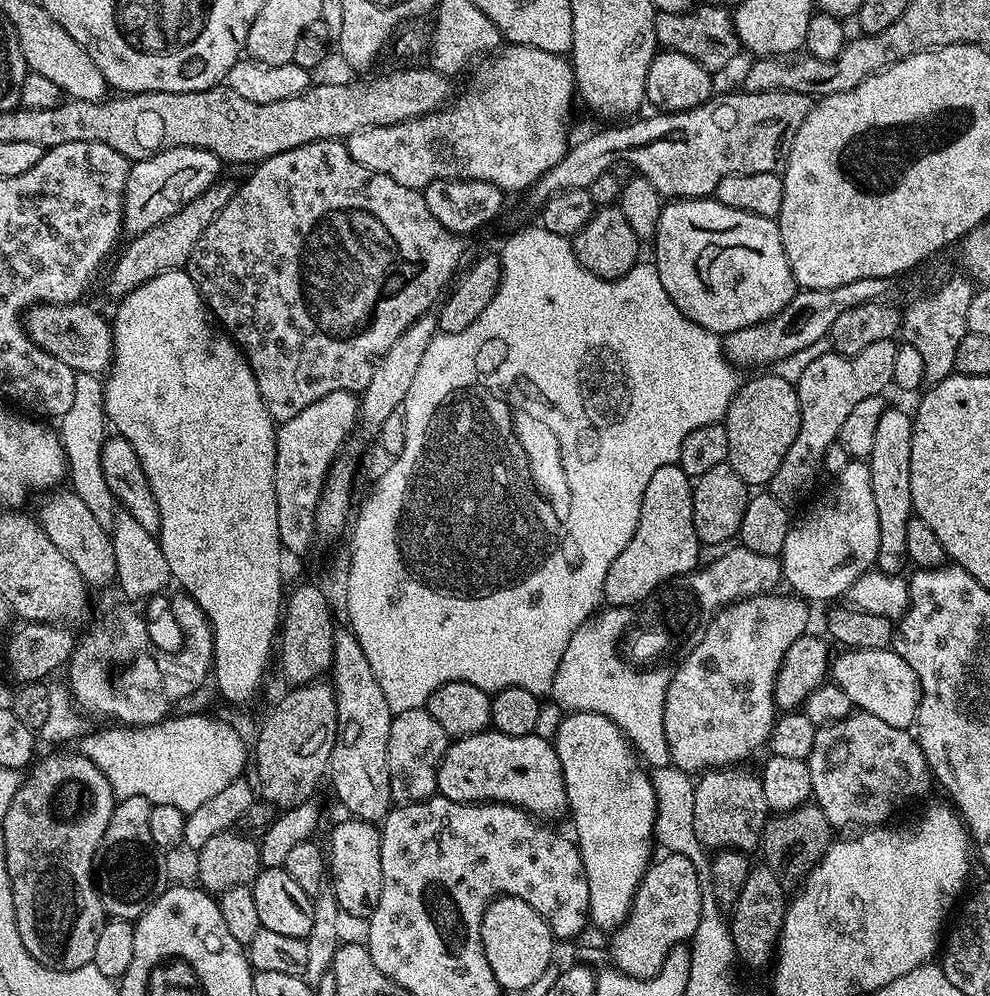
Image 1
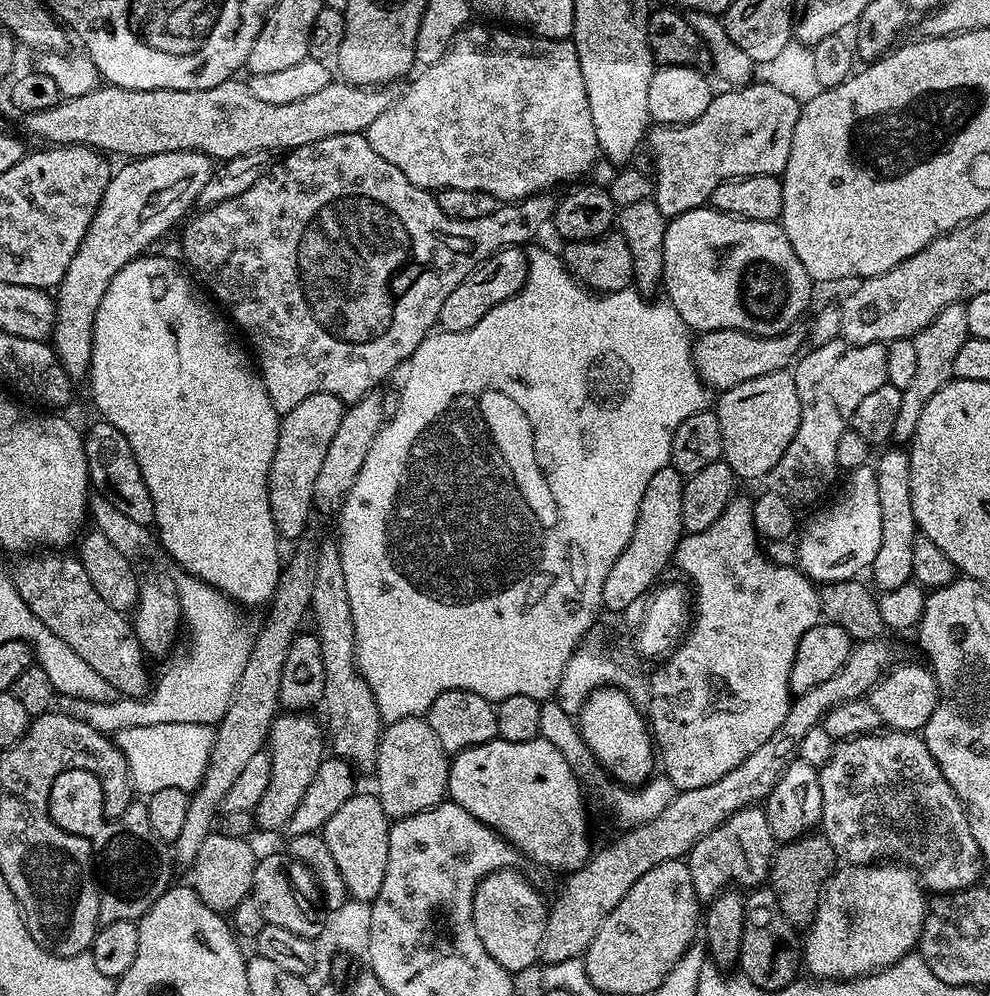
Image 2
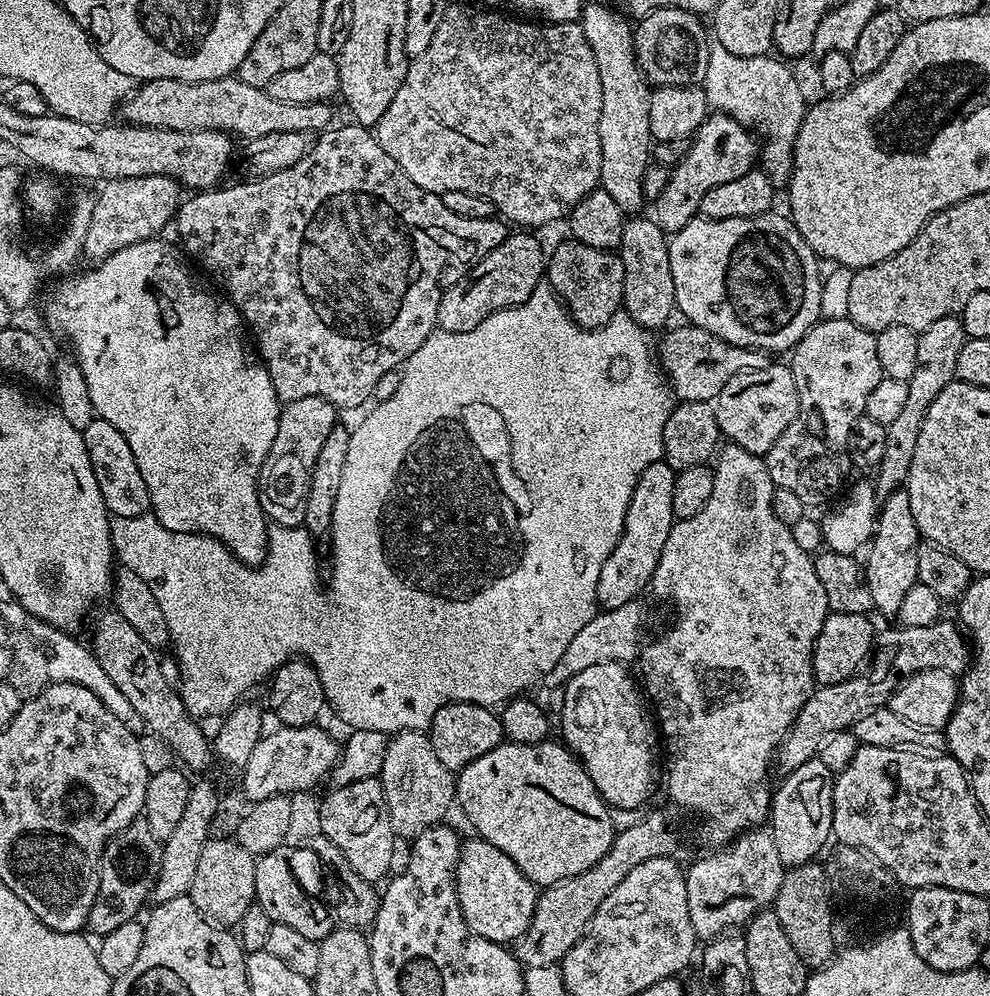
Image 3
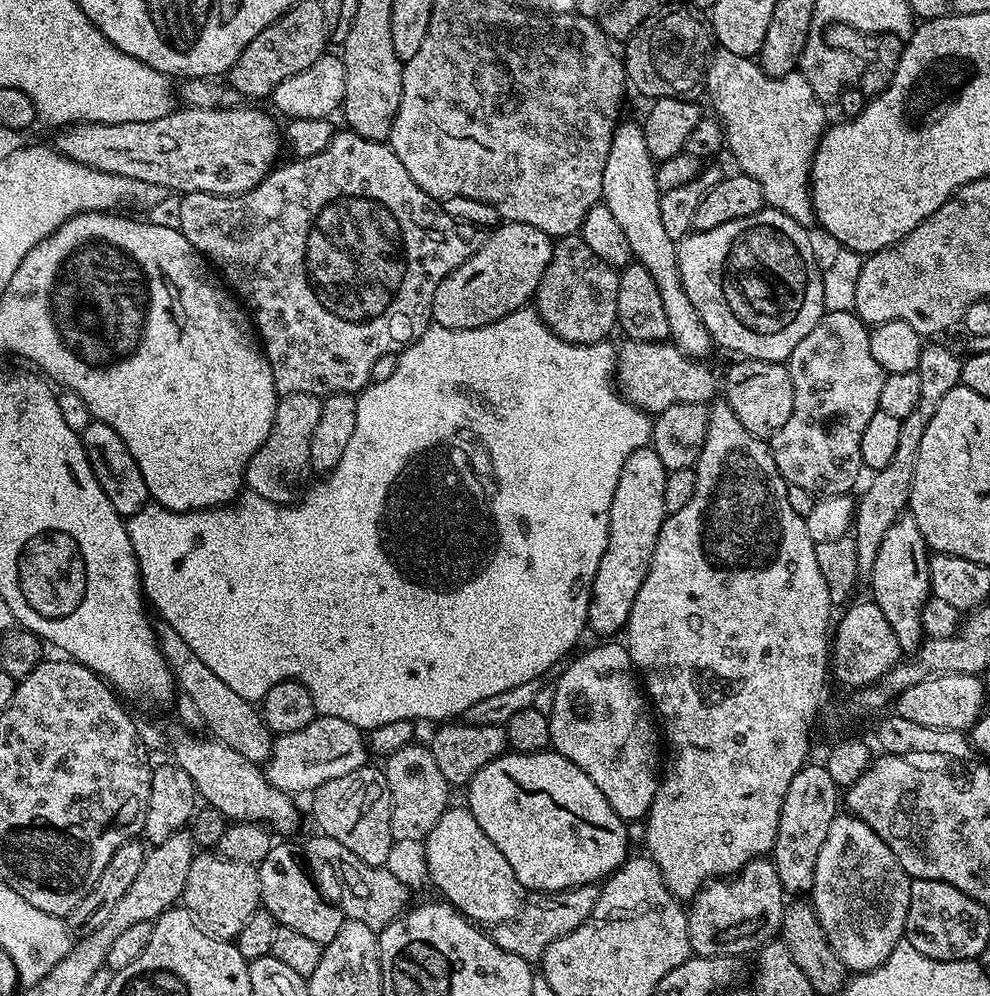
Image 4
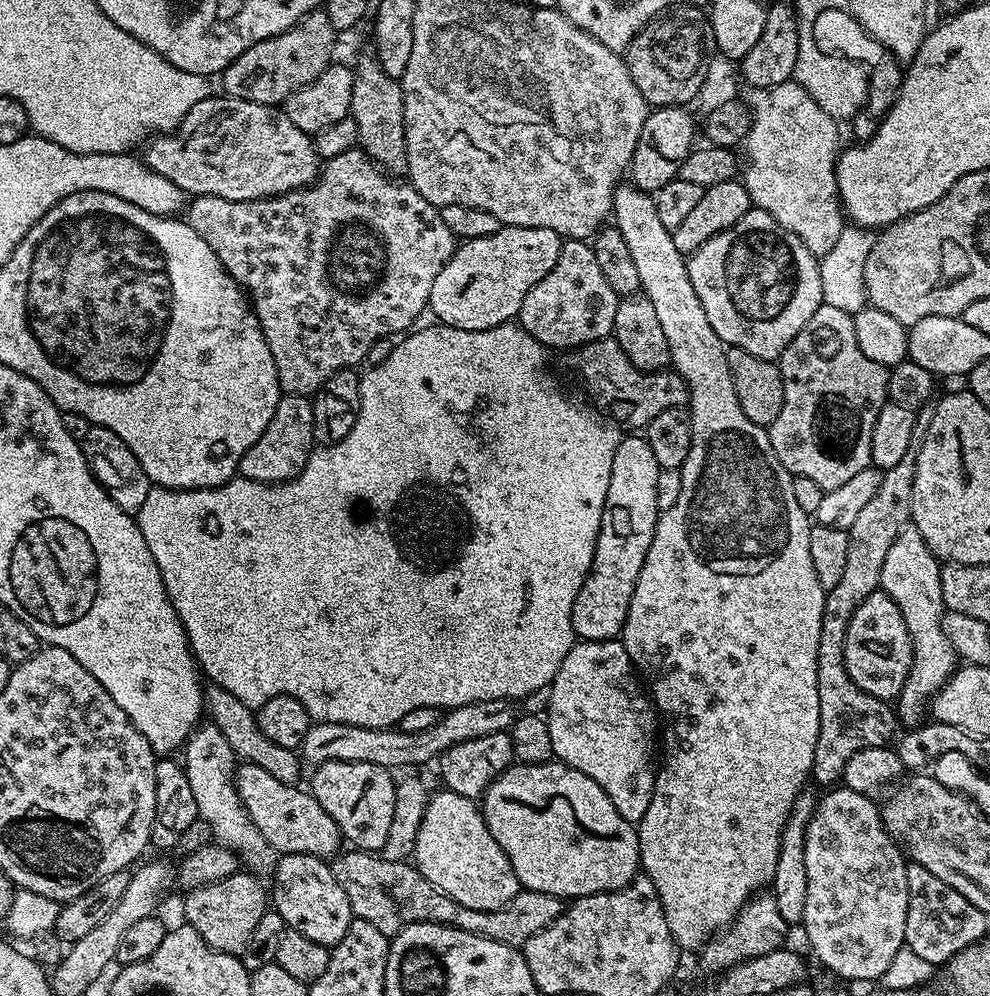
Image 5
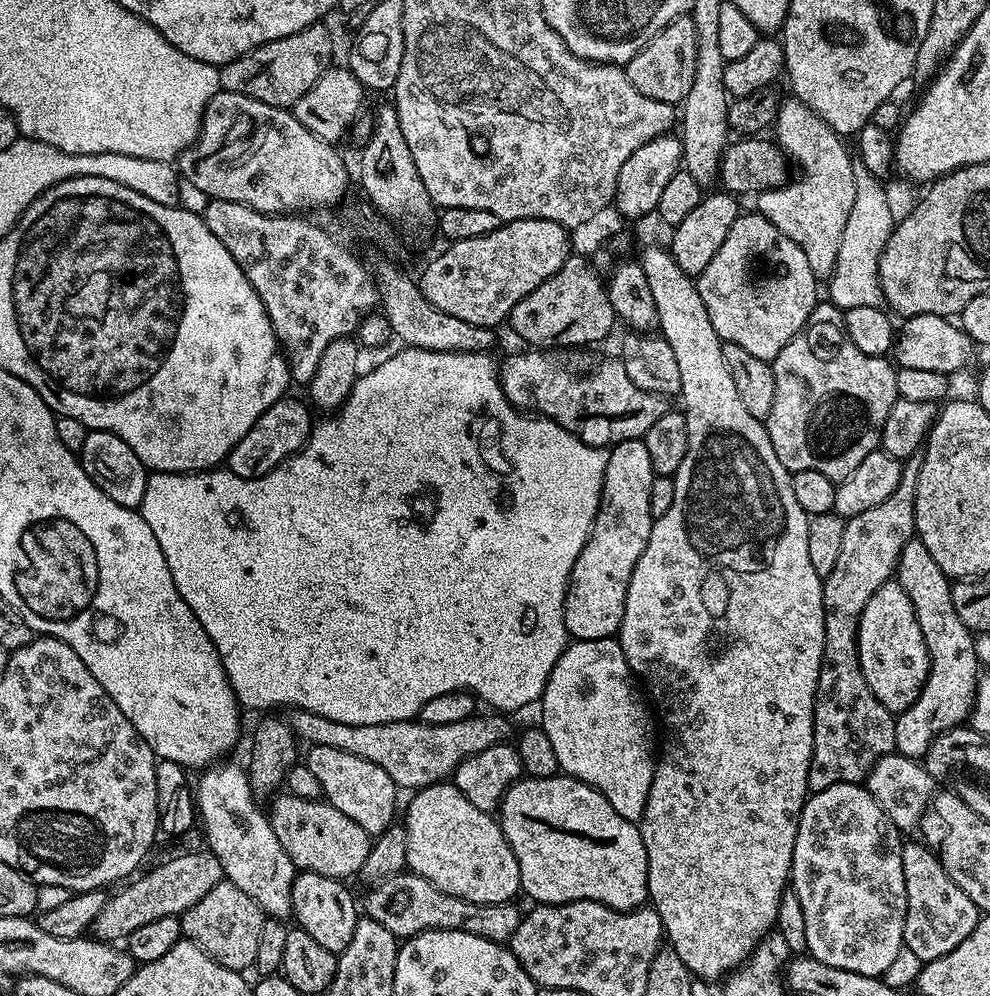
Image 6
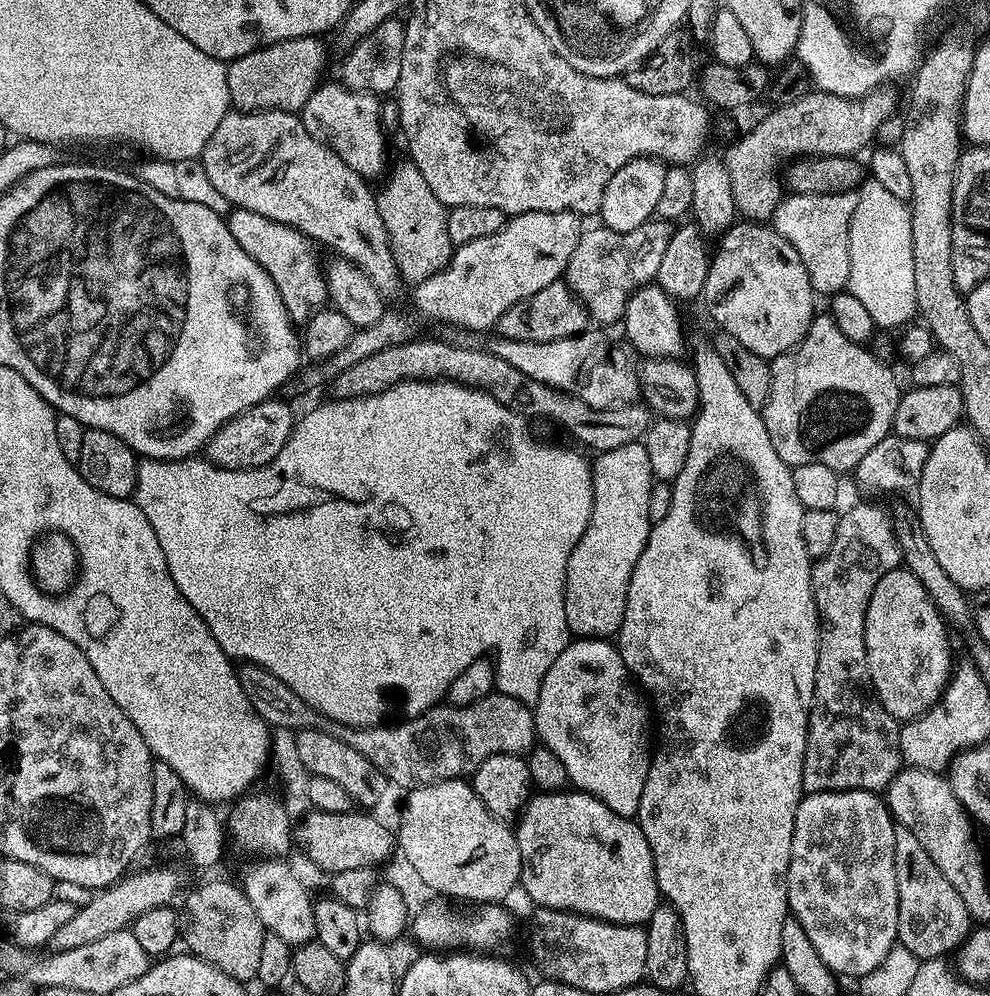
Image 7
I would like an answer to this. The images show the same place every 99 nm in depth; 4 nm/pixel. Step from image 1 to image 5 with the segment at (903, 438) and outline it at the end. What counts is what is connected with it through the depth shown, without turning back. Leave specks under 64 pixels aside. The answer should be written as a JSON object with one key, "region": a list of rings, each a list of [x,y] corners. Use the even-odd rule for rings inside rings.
{"region":[[[911,526],[903,528],[898,538],[894,538],[894,546],[890,546],[882,565],[879,591],[885,592],[894,600],[894,606],[898,606],[912,643],[912,665],[894,704],[896,719],[905,729],[925,723],[926,709],[932,697],[958,667],[954,646],[950,646],[950,638],[946,638],[942,630],[946,609],[942,598],[941,567],[941,561],[936,559],[930,546],[926,546],[922,534]]]}

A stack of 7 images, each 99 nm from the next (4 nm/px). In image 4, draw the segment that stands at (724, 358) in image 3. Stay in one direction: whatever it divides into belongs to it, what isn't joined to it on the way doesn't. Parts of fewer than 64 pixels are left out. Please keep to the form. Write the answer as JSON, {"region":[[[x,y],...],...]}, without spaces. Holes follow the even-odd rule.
{"region":[[[625,339],[623,343],[624,345],[619,345],[616,354],[614,384],[624,399],[630,401],[636,408],[641,408],[643,412],[655,414],[670,406],[678,406],[682,402],[707,405],[717,395],[718,376],[712,373],[710,365],[704,364],[708,362],[703,359],[688,356],[685,352],[681,352],[675,344],[662,340],[642,342],[641,340]]]}

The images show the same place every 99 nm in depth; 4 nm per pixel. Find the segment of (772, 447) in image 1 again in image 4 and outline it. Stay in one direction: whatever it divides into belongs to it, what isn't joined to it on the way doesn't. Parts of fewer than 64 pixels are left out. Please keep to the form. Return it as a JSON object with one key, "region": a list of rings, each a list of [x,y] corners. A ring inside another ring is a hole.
{"region":[[[740,358],[728,368],[728,373],[722,376],[722,396],[727,400],[730,410],[738,414],[738,422],[750,430],[750,434],[761,438],[770,438],[782,426],[786,426],[786,418],[790,418],[790,410],[794,406],[794,386],[790,382],[790,374],[783,363],[775,364],[765,360],[750,360]]]}

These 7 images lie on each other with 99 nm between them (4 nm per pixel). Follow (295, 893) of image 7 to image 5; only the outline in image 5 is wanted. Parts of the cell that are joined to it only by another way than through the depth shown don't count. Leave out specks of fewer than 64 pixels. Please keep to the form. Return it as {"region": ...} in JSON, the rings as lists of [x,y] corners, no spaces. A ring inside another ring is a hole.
{"region":[[[210,722],[197,725],[182,749],[182,763],[194,800],[198,802],[199,819],[209,823],[213,839],[239,854],[243,865],[253,873],[266,874],[273,870],[278,854],[266,842],[266,838],[258,833],[258,828],[250,822],[241,805],[233,778],[238,758],[222,732]]]}

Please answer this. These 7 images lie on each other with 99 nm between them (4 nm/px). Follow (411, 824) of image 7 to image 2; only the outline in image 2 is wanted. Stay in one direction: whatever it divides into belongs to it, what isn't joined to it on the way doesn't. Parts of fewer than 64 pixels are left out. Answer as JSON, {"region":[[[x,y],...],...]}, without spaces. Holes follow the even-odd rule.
{"region":[[[504,869],[492,872],[480,879],[480,885],[474,890],[472,907],[474,930],[486,946],[486,954],[498,962],[507,972],[519,974],[532,963],[540,960],[540,943],[544,938],[548,908],[546,900],[536,893],[536,888],[520,873],[520,870]]]}

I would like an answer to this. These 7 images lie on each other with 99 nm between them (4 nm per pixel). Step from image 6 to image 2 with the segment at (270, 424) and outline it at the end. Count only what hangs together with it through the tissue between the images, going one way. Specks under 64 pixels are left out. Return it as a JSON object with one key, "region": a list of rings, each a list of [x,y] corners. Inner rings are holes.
{"region":[[[310,394],[310,398],[298,402],[294,410],[283,413],[274,462],[270,462],[268,493],[274,526],[285,541],[296,542],[305,535],[308,515],[314,512],[314,482],[318,478],[318,470],[322,470],[326,463],[326,450],[330,450],[330,442],[338,430],[338,422],[342,422],[345,407],[344,401],[334,394]]]}

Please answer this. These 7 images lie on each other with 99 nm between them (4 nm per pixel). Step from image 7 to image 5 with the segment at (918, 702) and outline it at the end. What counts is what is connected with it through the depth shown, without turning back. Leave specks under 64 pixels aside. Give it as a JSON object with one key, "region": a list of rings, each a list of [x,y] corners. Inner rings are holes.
{"region":[[[877,590],[874,594],[870,594],[870,598],[866,598],[866,602],[862,602],[858,610],[854,610],[854,618],[850,618],[850,626],[846,630],[844,661],[846,674],[850,674],[854,686],[866,690],[866,694],[885,702],[895,701],[899,697],[912,665],[912,643],[898,606],[894,606],[894,600],[885,592]]]}

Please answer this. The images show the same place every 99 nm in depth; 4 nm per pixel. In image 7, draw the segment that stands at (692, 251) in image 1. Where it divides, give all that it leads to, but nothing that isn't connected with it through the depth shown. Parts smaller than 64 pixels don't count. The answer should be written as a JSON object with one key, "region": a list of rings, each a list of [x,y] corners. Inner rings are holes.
{"region":[[[737,222],[719,240],[720,245],[717,248],[715,245],[702,293],[702,300],[708,303],[708,312],[717,324],[715,327],[726,334],[734,334],[746,350],[754,350],[754,354],[759,356],[771,358],[789,352],[806,334],[814,315],[814,293],[810,286],[810,274],[806,274],[806,266],[802,266],[802,258],[798,258],[794,246],[790,246],[790,242],[786,242],[775,227],[764,222]]]}

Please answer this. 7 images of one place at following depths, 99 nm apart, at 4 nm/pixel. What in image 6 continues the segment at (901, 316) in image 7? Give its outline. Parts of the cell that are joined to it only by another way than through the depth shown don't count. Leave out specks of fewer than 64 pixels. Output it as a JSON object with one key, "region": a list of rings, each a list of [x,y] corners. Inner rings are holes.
{"region":[[[854,163],[854,206],[850,210],[850,218],[846,218],[846,230],[842,230],[842,246],[838,246],[838,262],[834,262],[834,270],[826,281],[827,299],[843,310],[854,306],[881,307],[884,295],[880,289],[878,278],[878,262],[882,258],[882,250],[890,238],[892,229],[898,220],[892,217],[892,204],[888,201],[888,192],[881,181],[862,163]]]}

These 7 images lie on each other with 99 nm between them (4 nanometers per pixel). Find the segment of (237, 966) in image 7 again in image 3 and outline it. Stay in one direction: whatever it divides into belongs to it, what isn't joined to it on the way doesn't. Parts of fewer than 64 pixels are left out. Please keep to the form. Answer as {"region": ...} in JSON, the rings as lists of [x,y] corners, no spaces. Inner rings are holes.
{"region":[[[209,839],[202,846],[202,854],[198,858],[198,867],[194,873],[194,882],[190,882],[188,897],[198,906],[198,910],[213,924],[221,926],[239,925],[242,914],[250,910],[256,898],[254,890],[254,870],[257,857],[250,854],[235,839]]]}

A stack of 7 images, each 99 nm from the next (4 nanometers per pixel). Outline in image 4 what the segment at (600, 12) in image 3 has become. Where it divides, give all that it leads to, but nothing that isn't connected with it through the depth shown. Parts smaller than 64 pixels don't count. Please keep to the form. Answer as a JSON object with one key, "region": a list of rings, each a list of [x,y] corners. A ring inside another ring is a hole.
{"region":[[[627,118],[617,123],[610,154],[606,154],[606,166],[602,170],[601,201],[614,214],[630,242],[630,250],[637,263],[650,270],[650,278],[658,286],[658,294],[662,294],[662,306],[666,309],[666,322],[671,343],[681,352],[693,358],[707,357],[707,352],[714,348],[712,336],[700,321],[698,310],[694,310],[694,302],[686,298],[686,290],[682,286],[682,278],[678,270],[676,257],[677,241],[666,235],[662,226],[660,212],[661,193],[656,181],[657,161],[653,160],[650,150],[646,150],[646,134],[643,123]]]}

